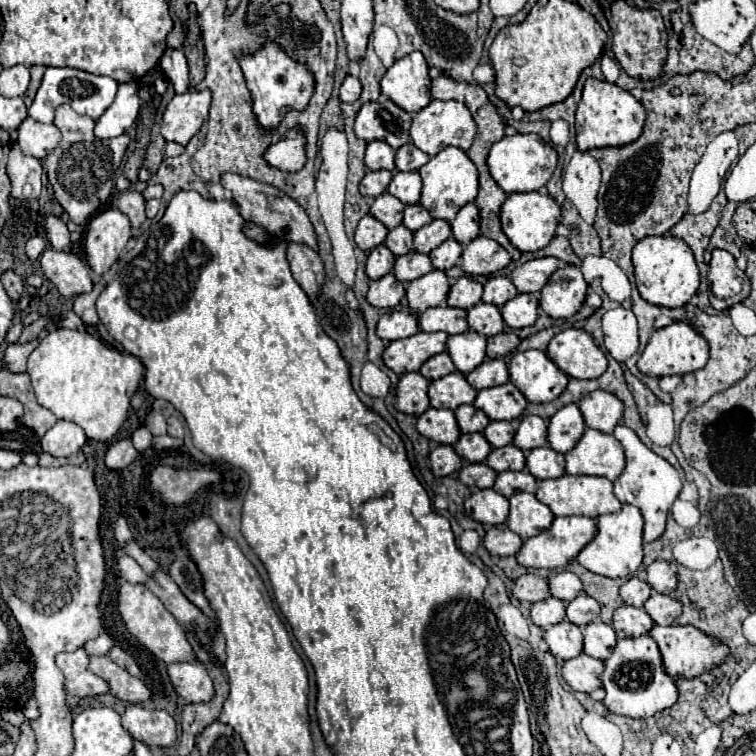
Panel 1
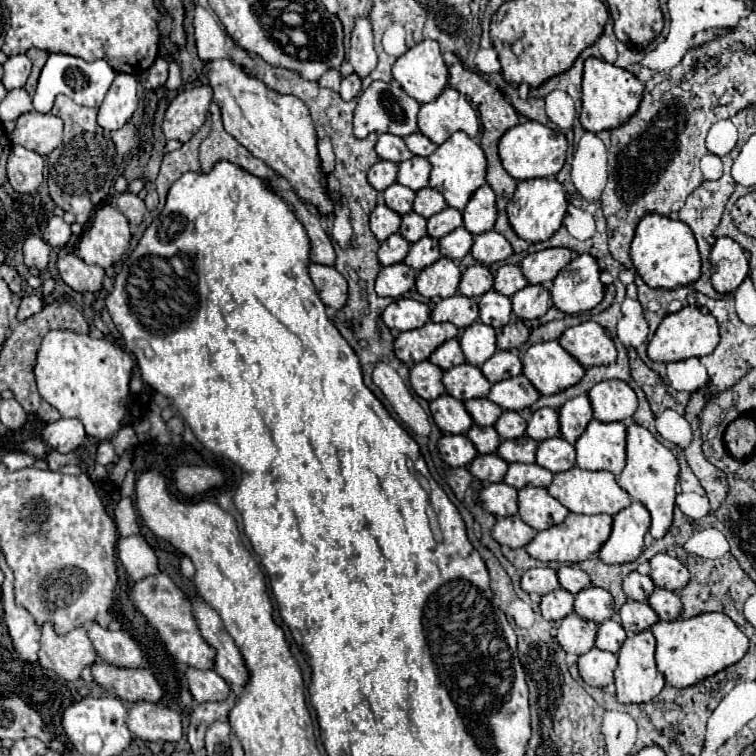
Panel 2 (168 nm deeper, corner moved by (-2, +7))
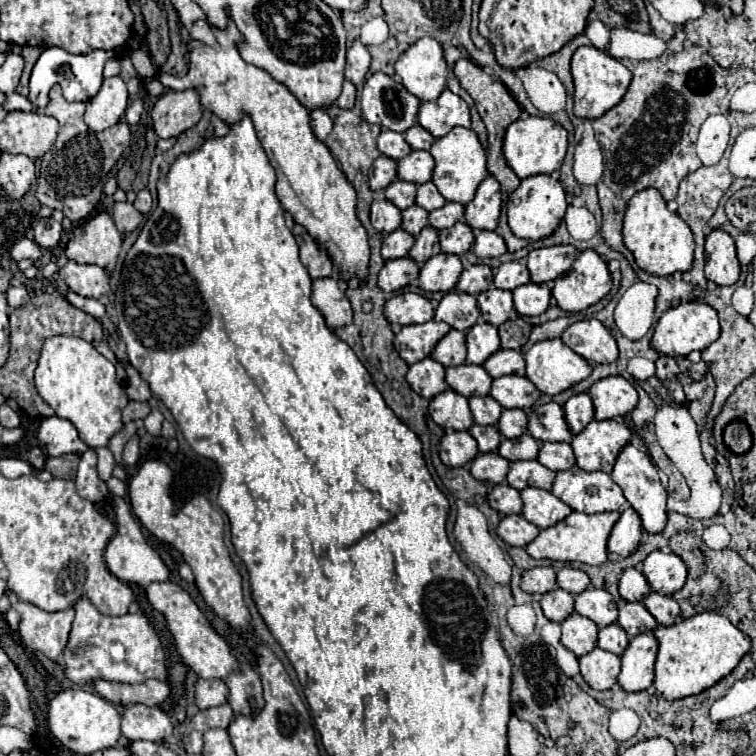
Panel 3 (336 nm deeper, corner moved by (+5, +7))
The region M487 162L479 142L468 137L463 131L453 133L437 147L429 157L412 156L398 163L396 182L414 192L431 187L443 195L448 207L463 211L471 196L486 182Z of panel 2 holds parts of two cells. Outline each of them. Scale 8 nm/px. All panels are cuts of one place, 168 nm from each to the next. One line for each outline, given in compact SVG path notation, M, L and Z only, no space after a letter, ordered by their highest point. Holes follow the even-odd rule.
M463 131L453 133L426 159L431 163L428 187L443 195L448 207L463 211L471 196L486 182L487 162L479 142L468 137Z
M412 156L398 163L396 182L417 192L428 187L431 168L431 163L425 157Z

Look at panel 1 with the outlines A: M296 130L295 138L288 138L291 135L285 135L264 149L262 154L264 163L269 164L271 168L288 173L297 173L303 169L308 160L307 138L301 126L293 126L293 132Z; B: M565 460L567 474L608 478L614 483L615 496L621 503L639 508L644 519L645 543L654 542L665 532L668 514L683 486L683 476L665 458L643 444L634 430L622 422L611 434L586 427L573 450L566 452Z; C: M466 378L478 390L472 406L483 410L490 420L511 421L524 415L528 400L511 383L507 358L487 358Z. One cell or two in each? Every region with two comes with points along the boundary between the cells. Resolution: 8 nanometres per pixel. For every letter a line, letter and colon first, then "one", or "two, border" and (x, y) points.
A: one
B: two, border (612, 432), (612, 435), (621, 444), (625, 458), (625, 465), (614, 482)
C: two, border (509, 381), (491, 387), (484, 387), (478, 391)

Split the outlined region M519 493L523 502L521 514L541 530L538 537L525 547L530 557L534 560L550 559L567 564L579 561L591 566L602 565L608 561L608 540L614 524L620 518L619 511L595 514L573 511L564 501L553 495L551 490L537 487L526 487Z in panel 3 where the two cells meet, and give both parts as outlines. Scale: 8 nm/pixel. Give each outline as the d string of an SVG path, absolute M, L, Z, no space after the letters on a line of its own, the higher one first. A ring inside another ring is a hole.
M526 487L519 493L523 502L521 514L540 530L553 527L572 513L572 508L553 495L551 490Z
M573 511L566 519L556 523L553 527L542 529L525 549L534 560L550 559L552 561L563 561L567 564L573 564L576 561L585 565L597 566L608 561L608 540L614 524L620 518L619 511L606 513L581 513Z

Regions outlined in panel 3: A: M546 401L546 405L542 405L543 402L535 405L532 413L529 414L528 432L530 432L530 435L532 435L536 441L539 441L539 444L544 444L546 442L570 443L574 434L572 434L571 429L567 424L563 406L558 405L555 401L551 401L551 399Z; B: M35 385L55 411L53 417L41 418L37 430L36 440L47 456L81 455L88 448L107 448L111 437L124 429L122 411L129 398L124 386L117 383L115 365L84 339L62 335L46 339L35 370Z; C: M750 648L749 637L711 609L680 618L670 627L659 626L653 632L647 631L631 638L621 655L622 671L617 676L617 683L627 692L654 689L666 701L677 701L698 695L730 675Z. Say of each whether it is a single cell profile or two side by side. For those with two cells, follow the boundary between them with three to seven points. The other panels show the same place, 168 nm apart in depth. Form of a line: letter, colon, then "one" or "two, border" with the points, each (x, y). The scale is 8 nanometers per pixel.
A: one
B: two, border (54, 414), (67, 418), (76, 429), (79, 437), (89, 447)
C: two, border (653, 631), (658, 648), (654, 662), (652, 688)

